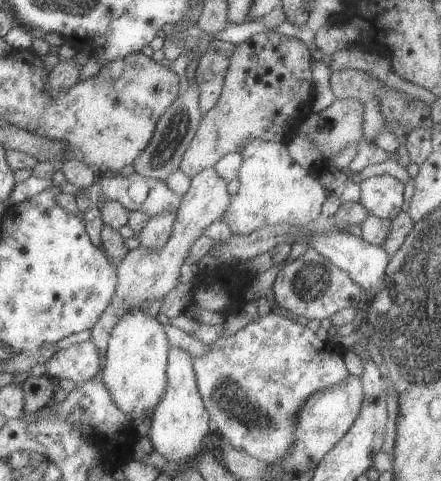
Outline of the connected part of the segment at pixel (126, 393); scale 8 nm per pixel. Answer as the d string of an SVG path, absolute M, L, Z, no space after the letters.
M141 310L129 311L112 329L101 380L114 404L135 421L151 416L166 392L169 350L170 344L164 333L164 325Z

